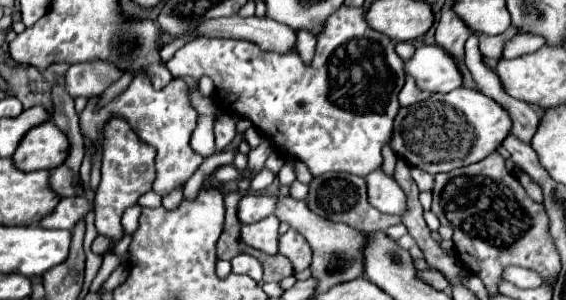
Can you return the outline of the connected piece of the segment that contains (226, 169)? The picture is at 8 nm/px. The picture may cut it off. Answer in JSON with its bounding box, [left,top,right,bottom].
[215,165,239,182]

